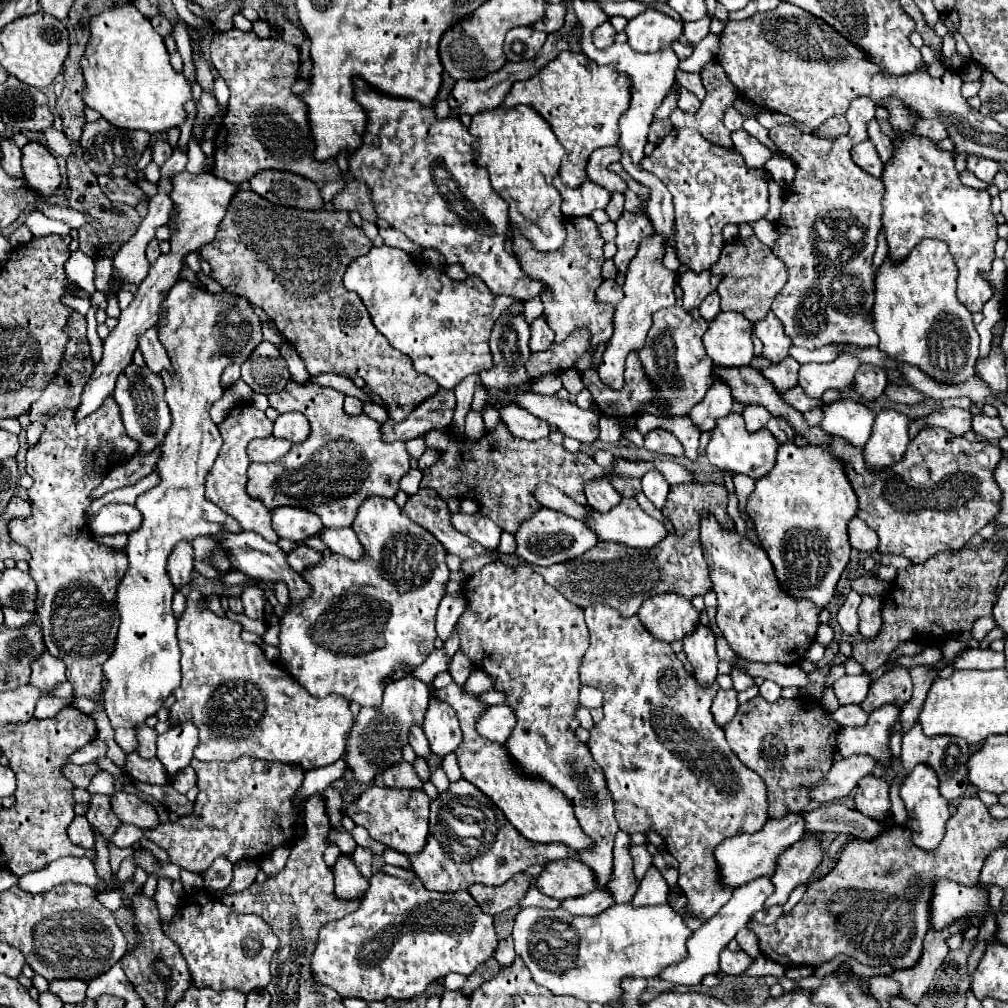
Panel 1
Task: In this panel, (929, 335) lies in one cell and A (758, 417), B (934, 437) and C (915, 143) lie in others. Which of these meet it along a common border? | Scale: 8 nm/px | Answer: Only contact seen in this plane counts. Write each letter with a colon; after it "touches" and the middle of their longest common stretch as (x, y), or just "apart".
A: apart
B: apart
C: touches (953, 260)

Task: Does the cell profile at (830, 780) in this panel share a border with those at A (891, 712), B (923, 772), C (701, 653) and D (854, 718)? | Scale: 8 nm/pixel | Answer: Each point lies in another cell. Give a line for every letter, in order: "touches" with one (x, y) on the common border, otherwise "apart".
A: touches (862, 753)
B: apart
C: apart
D: apart

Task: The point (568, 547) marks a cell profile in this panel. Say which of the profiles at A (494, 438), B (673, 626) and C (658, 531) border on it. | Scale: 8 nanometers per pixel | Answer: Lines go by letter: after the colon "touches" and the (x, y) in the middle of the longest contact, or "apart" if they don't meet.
A: touches (527, 518)
B: apart
C: touches (590, 530)

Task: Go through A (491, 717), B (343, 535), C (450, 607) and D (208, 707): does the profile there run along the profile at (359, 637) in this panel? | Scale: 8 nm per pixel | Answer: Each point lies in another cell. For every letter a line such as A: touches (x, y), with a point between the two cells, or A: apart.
A: apart
B: touches (360, 545)
C: touches (435, 615)
D: touches (307, 690)

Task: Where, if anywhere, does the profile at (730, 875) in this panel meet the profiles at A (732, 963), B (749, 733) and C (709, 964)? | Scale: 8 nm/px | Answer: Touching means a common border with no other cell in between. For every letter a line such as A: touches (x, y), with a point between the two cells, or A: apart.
A: apart
B: touches (785, 814)
C: touches (751, 881)

